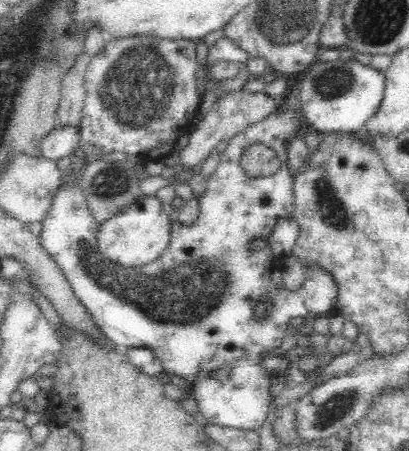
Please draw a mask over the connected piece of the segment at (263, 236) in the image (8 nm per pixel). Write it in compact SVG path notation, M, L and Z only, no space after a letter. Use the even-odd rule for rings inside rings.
M295 81L286 91L285 98L278 101L273 113L227 140L229 145L220 154L220 163L207 179L205 193L198 199L200 212L197 219L187 225L178 219L173 220L167 249L147 265L124 267L104 258L97 241L99 223L90 214L81 187L65 186L66 171L63 171L64 183L59 194L53 199L47 217L41 221L42 247L63 270L73 286L75 296L89 308L95 324L105 332L105 336L123 351L132 347L152 349L162 361L164 376L173 374L185 380L190 393L193 393L196 411L204 415L207 421L225 427L257 430L267 421L267 413L271 411L273 375L267 367L263 367L265 357L271 355L271 349L279 349L284 343L289 343L287 323L292 317L312 318L333 314L339 301L337 280L321 265L307 267L299 289L290 291L285 288L281 271L287 256L278 257L271 245L275 225L293 218L295 211L296 177L289 166L289 149L291 140L303 138L306 124L300 93L301 84ZM253 141L273 147L283 161L283 167L269 178L249 178L239 166L243 147ZM255 237L262 243L261 249L250 247L249 243ZM267 292L273 296L273 311L269 317L265 317L265 321L255 321L251 317L250 307Z

